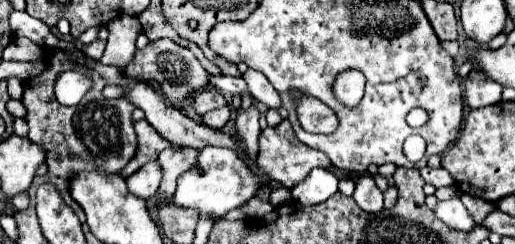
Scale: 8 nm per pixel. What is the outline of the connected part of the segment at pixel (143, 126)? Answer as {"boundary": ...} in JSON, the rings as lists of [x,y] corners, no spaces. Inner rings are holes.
{"boundary":[[[140,120],[136,122],[136,134],[138,134],[138,150],[134,154],[134,158],[120,170],[120,174],[124,178],[132,176],[138,168],[142,168],[146,162],[152,162],[160,156],[160,152],[164,148],[170,148],[172,144],[166,142],[164,138],[160,138],[156,134],[156,130],[146,122],[146,120]]]}

